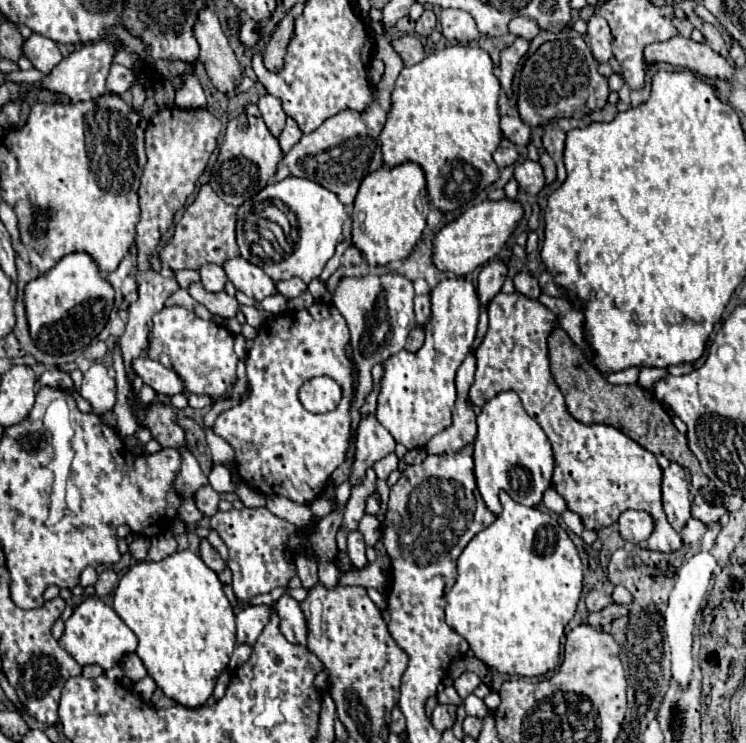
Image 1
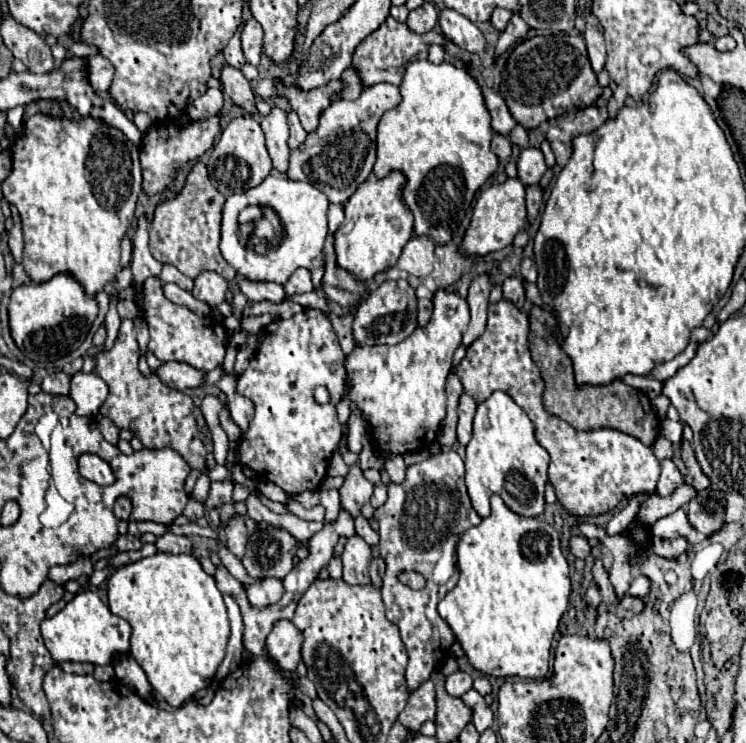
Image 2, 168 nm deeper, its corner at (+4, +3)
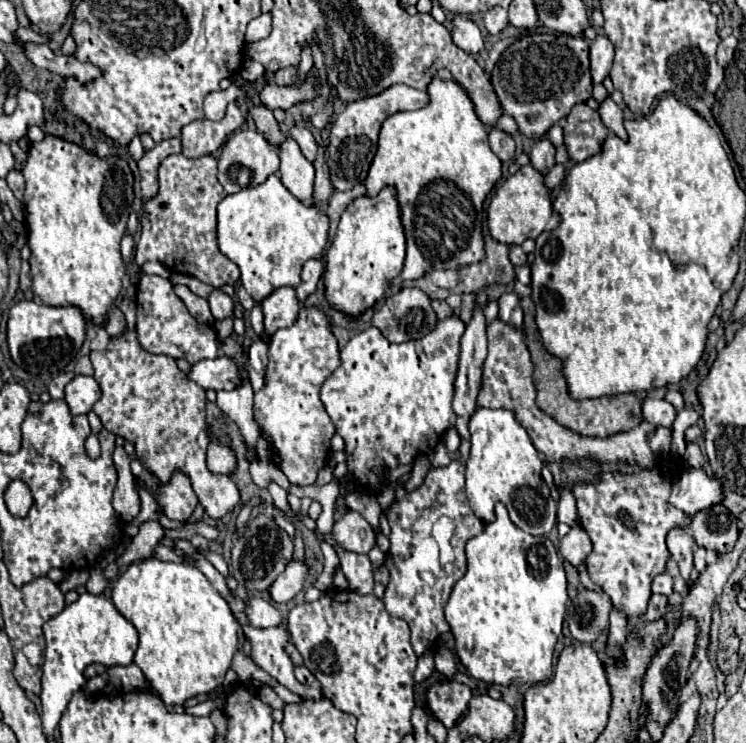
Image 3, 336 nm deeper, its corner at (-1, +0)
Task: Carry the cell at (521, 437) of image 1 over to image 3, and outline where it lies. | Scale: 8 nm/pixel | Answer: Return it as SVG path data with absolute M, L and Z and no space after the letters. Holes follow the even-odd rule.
M478 408L468 424L470 436L472 436L472 448L470 448L470 458L466 460L466 496L470 502L470 508L474 514L484 522L490 524L494 522L494 504L502 502L508 508L510 520L524 532L532 536L544 536L556 526L556 502L550 496L550 488L546 486L542 478L542 458L538 450L534 448L528 432L524 426L514 418L514 412L510 410L490 410L490 408Z

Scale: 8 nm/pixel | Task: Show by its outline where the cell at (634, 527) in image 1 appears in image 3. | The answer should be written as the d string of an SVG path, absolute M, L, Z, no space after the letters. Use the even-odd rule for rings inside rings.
M684 466L674 478L670 502L686 514L696 514L704 508L720 504L724 500L724 488L716 478L710 478L704 470Z

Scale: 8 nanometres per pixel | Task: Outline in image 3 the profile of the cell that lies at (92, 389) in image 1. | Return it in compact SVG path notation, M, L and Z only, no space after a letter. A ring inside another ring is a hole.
M74 376L64 388L70 414L88 414L100 398L100 386L92 376Z

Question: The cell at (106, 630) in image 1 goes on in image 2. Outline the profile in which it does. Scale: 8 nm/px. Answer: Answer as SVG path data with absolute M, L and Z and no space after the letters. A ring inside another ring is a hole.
M83 591L77 593L63 611L41 623L41 635L55 663L87 661L93 665L109 665L115 655L129 651L131 625L125 619L113 615L93 591Z

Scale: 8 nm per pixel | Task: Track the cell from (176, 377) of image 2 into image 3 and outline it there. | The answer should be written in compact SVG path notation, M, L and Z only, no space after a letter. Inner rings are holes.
M218 356L214 360L202 360L192 366L192 372L188 378L192 378L196 384L200 384L204 390L234 390L236 386L242 386L246 380L240 378L242 366L236 364L234 358Z

